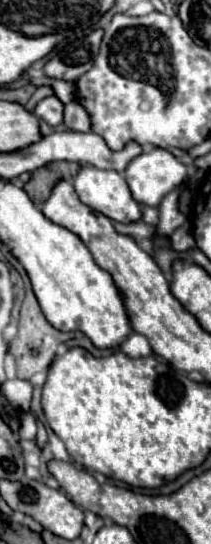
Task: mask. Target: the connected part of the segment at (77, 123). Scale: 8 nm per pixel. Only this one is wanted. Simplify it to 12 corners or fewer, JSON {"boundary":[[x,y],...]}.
{"boundary":[[79,101],[65,105],[67,129],[91,131],[91,117]]}

